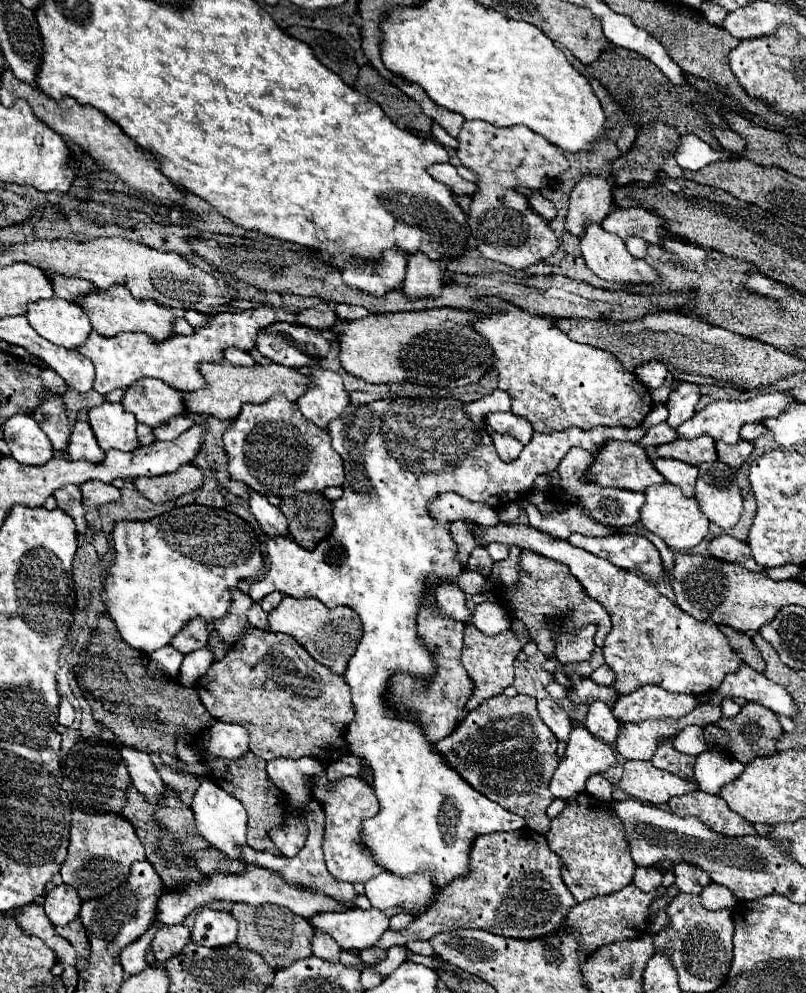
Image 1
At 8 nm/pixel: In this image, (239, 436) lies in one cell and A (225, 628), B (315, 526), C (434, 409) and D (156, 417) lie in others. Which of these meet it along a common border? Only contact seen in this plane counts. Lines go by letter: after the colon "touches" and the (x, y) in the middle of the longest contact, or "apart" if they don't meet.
A: apart
B: touches (301, 492)
C: touches (338, 454)
D: apart

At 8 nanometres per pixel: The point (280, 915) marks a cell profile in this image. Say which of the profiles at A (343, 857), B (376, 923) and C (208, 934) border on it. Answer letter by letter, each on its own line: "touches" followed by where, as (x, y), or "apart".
A: apart
B: touches (310, 923)
C: touches (236, 924)

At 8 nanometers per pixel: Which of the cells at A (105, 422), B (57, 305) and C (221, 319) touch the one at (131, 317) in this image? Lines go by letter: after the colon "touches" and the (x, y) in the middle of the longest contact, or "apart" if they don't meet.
A: apart
B: touches (86, 314)
C: touches (132, 333)

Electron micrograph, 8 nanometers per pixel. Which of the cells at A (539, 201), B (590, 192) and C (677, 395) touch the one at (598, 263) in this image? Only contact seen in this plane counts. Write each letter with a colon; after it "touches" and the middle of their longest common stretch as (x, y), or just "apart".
A: apart
B: touches (587, 223)
C: apart

